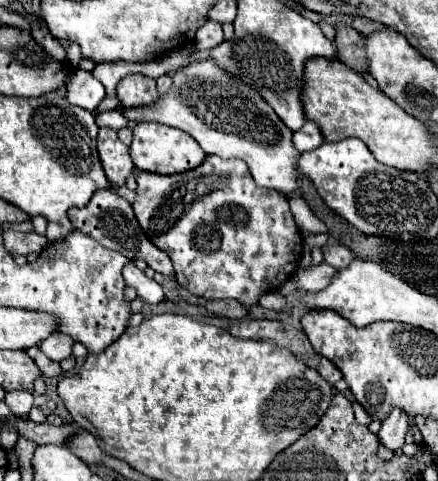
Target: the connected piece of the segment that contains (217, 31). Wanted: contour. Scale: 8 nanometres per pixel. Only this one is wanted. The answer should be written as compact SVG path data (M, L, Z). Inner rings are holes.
M208 20L202 28L198 28L194 42L196 42L196 48L198 48L198 50L210 50L210 48L222 44L222 42L224 42L222 24Z

